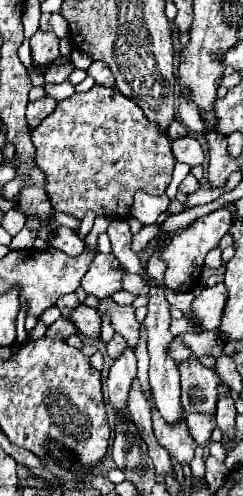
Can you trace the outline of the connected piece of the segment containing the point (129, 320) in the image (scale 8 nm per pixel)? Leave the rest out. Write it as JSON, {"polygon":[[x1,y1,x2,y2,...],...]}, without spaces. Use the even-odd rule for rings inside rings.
{"polygon":[[102,299,100,305,98,305,98,313,104,313,106,309,110,311,114,331,120,333,128,341,128,347,136,349,136,345,140,341,140,335,138,335,140,323,136,321,136,315,134,315,136,309,132,305,126,305,126,307,112,305,112,299]]}

